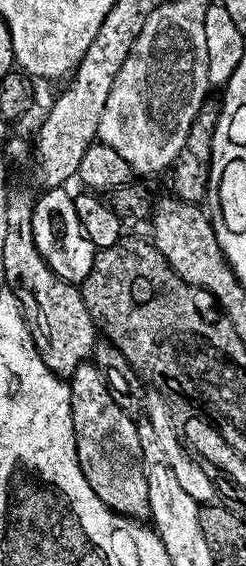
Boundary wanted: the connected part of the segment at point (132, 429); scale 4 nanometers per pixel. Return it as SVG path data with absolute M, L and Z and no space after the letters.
M92 361L73 371L69 384L69 404L73 410L73 432L77 442L77 460L87 485L110 511L141 521L149 515L149 477L141 452L141 435L134 416L128 415L109 391L105 372Z

